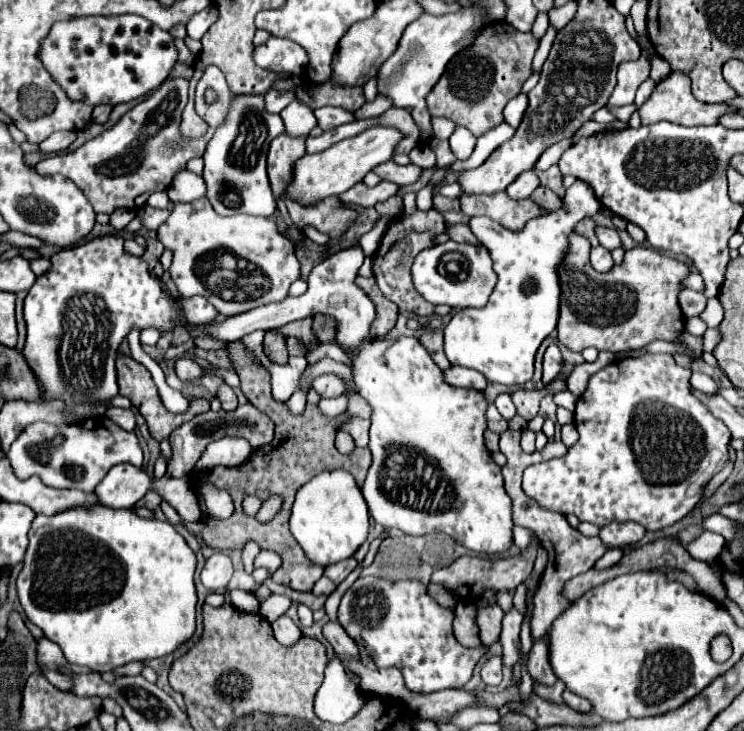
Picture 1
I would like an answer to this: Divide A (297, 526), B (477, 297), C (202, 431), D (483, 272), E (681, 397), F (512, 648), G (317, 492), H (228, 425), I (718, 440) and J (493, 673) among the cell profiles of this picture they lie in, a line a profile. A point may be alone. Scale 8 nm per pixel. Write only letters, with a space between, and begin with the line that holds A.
A G
B D
C H
E I
F
J

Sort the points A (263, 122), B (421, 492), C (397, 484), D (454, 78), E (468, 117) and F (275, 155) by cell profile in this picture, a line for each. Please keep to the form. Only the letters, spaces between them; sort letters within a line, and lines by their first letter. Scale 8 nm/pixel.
A
B C
D E
F

